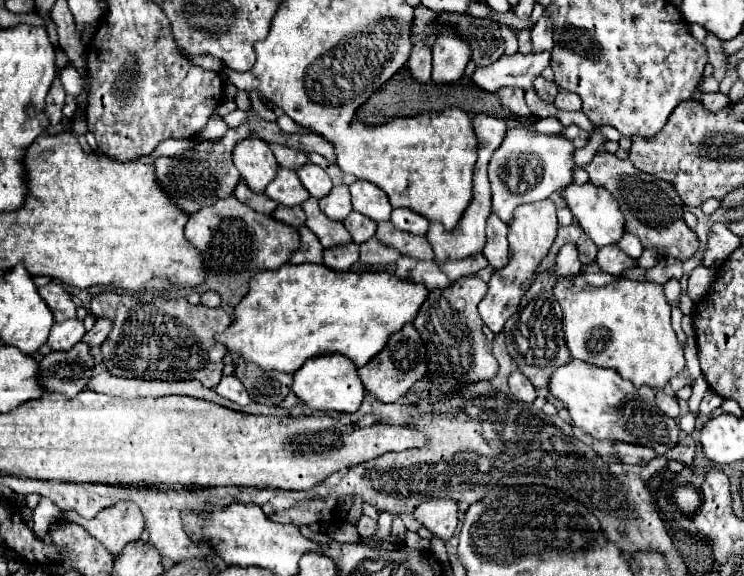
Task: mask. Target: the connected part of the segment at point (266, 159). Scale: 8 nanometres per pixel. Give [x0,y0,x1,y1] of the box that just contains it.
[233,136,279,194]

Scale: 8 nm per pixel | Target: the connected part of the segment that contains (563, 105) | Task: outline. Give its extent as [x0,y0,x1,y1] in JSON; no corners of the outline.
[555,90,581,110]

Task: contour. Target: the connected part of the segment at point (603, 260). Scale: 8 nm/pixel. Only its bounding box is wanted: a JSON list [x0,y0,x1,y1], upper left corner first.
[597,246,625,272]

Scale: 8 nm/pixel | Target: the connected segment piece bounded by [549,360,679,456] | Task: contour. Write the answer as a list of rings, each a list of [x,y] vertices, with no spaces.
[[[571,360],[553,374],[549,394],[565,404],[577,428],[597,440],[621,440],[649,446],[657,456],[667,456],[667,452],[679,442],[679,424],[661,414],[655,404],[655,390],[641,386],[637,394],[637,388],[629,380],[621,378],[613,368],[595,368],[587,362]]]

